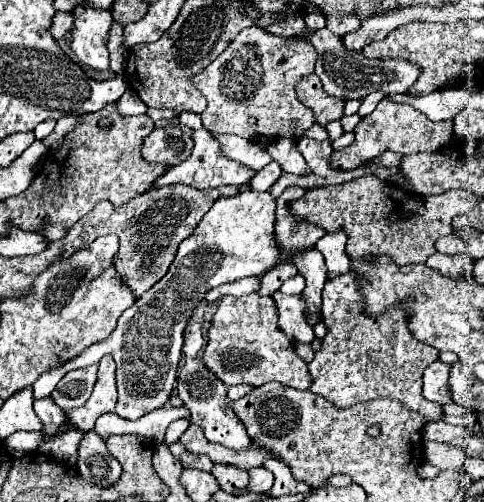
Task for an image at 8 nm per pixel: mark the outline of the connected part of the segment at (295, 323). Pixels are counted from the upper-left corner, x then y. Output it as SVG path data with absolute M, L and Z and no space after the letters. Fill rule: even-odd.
M274 293L272 295L276 305L278 305L278 313L280 313L280 327L284 329L284 333L288 333L288 339L294 343L312 343L314 341L314 351L322 349L322 339L314 339L316 337L324 337L328 333L326 325L320 321L314 325L306 323L304 319L304 297L286 297L282 293Z

